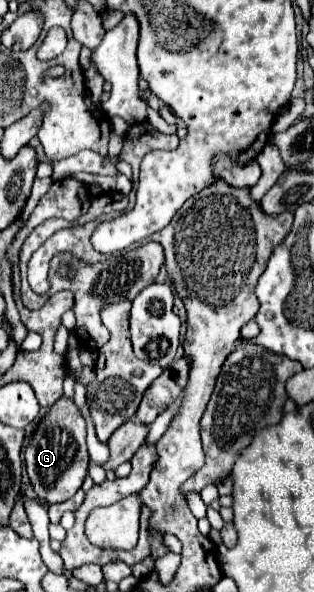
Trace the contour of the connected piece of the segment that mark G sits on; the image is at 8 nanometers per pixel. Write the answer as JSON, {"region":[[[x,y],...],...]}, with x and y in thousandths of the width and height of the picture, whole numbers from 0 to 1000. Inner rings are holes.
{"region":[[[185,674],[153,701],[121,715],[83,762],[83,796],[108,833],[127,846],[166,853],[223,843],[280,802],[280,762],[274,762],[274,718],[229,674]]]}

